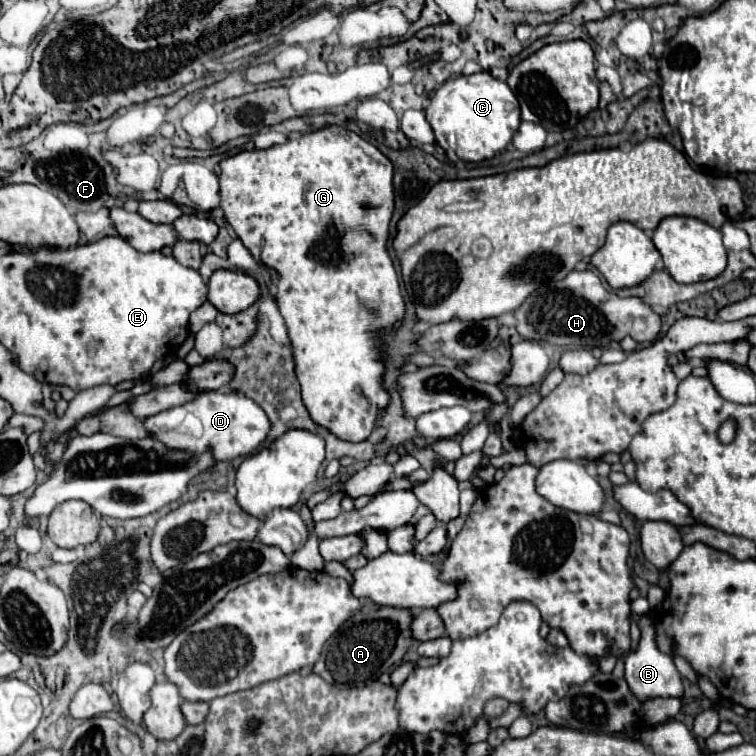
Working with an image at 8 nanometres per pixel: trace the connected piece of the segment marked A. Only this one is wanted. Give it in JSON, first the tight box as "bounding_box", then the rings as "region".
{"bounding_box":[314,598,416,686],"region":[[[368,598],[362,600],[360,612],[348,618],[340,630],[328,640],[322,658],[314,664],[314,672],[326,682],[338,686],[366,686],[380,678],[380,674],[390,672],[392,666],[398,666],[416,640],[412,638],[410,624],[414,620],[414,610],[380,606]]]}

